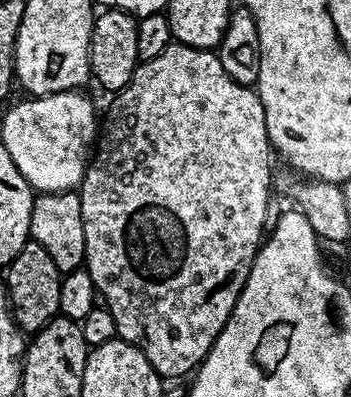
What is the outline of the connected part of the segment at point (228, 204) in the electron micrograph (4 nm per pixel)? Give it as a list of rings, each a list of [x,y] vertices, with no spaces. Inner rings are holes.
[[[171,44],[164,48],[164,52],[160,52],[160,56],[156,56],[156,60],[148,60],[138,65],[134,69],[134,79],[125,88],[117,91],[113,98],[110,111],[107,112],[106,118],[104,114],[101,119],[96,149],[89,159],[80,187],[86,245],[84,268],[92,276],[95,291],[100,295],[106,309],[112,312],[112,320],[116,320],[118,337],[142,349],[152,368],[156,368],[156,372],[161,374],[163,379],[178,380],[181,374],[189,375],[202,363],[216,336],[220,336],[248,280],[248,272],[258,254],[258,248],[264,241],[264,231],[267,229],[266,209],[270,206],[270,194],[272,195],[272,147],[266,127],[264,104],[258,98],[257,89],[236,84],[232,76],[224,72],[224,64],[220,64],[214,50],[201,50],[195,46],[181,44]]]

